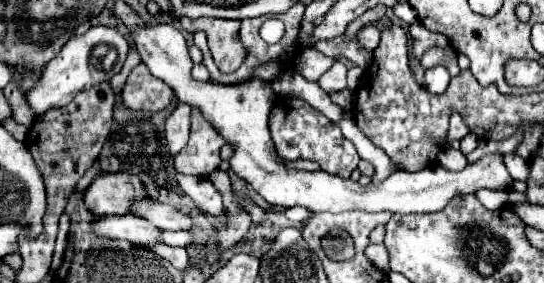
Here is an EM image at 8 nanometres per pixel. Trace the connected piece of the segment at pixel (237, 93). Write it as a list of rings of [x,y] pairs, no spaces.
[[[154,26],[154,28],[140,28],[130,32],[138,52],[142,54],[142,62],[148,70],[166,82],[178,102],[184,102],[192,108],[198,108],[202,116],[222,134],[222,138],[234,148],[234,156],[230,158],[230,170],[246,180],[270,206],[292,208],[304,206],[312,212],[346,212],[346,210],[360,210],[360,212],[390,212],[390,214],[434,214],[446,208],[446,204],[454,196],[462,194],[476,194],[482,188],[488,190],[510,190],[512,176],[508,174],[502,154],[490,154],[482,160],[468,164],[468,168],[460,172],[444,170],[438,164],[432,164],[420,172],[394,172],[384,182],[360,186],[354,180],[344,180],[332,176],[324,170],[306,172],[306,170],[292,170],[282,164],[276,154],[274,142],[268,130],[268,116],[274,104],[274,92],[270,82],[254,78],[246,84],[210,84],[210,82],[196,82],[192,78],[192,60],[188,54],[188,46],[184,46],[184,36],[174,26]]]

